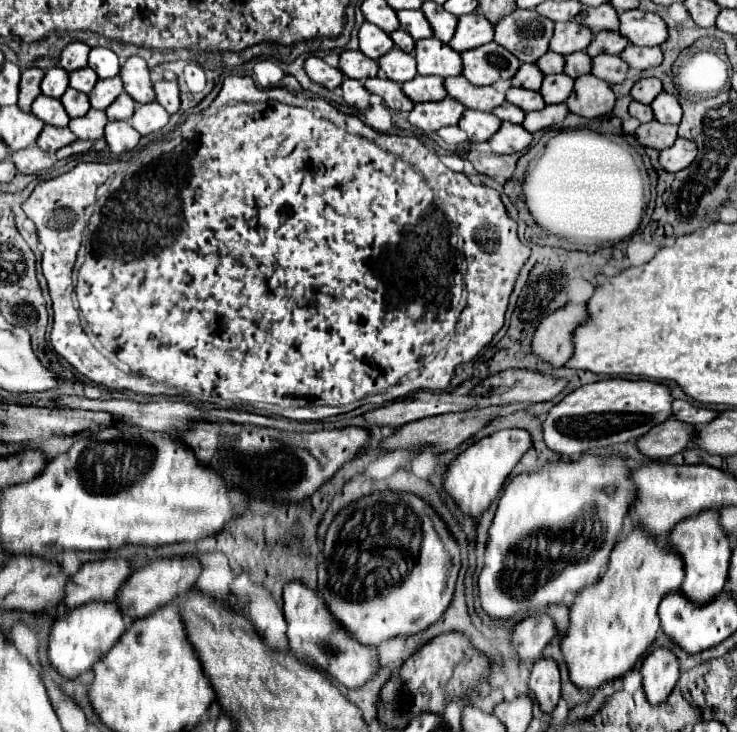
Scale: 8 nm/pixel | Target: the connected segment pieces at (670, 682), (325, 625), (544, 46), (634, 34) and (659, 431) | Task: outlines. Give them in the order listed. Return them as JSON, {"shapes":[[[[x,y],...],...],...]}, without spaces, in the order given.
{"shapes":[[[[656,648],[644,658],[640,674],[646,700],[656,706],[670,696],[678,680],[678,660],[670,650]]],[[[290,582],[284,586],[282,598],[284,598],[282,610],[288,624],[286,638],[292,654],[296,654],[298,658],[308,658],[308,662],[312,662],[314,666],[320,664],[324,672],[328,672],[332,678],[336,678],[336,682],[344,684],[350,690],[360,688],[370,678],[374,678],[378,668],[374,646],[364,646],[356,642],[350,634],[346,634],[338,626],[334,616],[328,612],[324,600],[314,590],[310,590],[302,582]]],[[[516,8],[512,14],[500,18],[494,24],[494,42],[512,52],[520,62],[536,62],[542,54],[548,52],[548,42],[552,38],[552,20],[540,16],[536,10],[520,10]]],[[[628,10],[620,14],[618,32],[636,46],[660,46],[668,38],[666,22],[658,14],[642,10]]],[[[670,418],[668,422],[662,422],[660,426],[648,430],[644,438],[638,438],[636,448],[650,460],[662,460],[682,452],[692,440],[692,434],[694,426]]]]}

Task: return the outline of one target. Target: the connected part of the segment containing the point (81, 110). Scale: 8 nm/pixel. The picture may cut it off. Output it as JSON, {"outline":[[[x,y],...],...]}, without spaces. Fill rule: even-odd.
{"outline":[[[68,88],[64,92],[64,96],[60,98],[60,102],[64,104],[64,108],[66,108],[66,112],[68,112],[70,118],[78,118],[78,116],[82,116],[82,114],[86,114],[90,110],[88,96],[82,94],[82,92],[78,92],[78,90],[72,90],[72,88]]]}

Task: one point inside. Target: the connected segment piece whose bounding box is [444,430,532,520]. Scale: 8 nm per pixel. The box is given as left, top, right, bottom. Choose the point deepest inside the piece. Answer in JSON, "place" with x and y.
{"place":[474,478]}

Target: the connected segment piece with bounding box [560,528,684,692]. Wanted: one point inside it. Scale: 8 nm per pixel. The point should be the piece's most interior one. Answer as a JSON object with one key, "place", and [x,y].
{"place":[612,623]}

